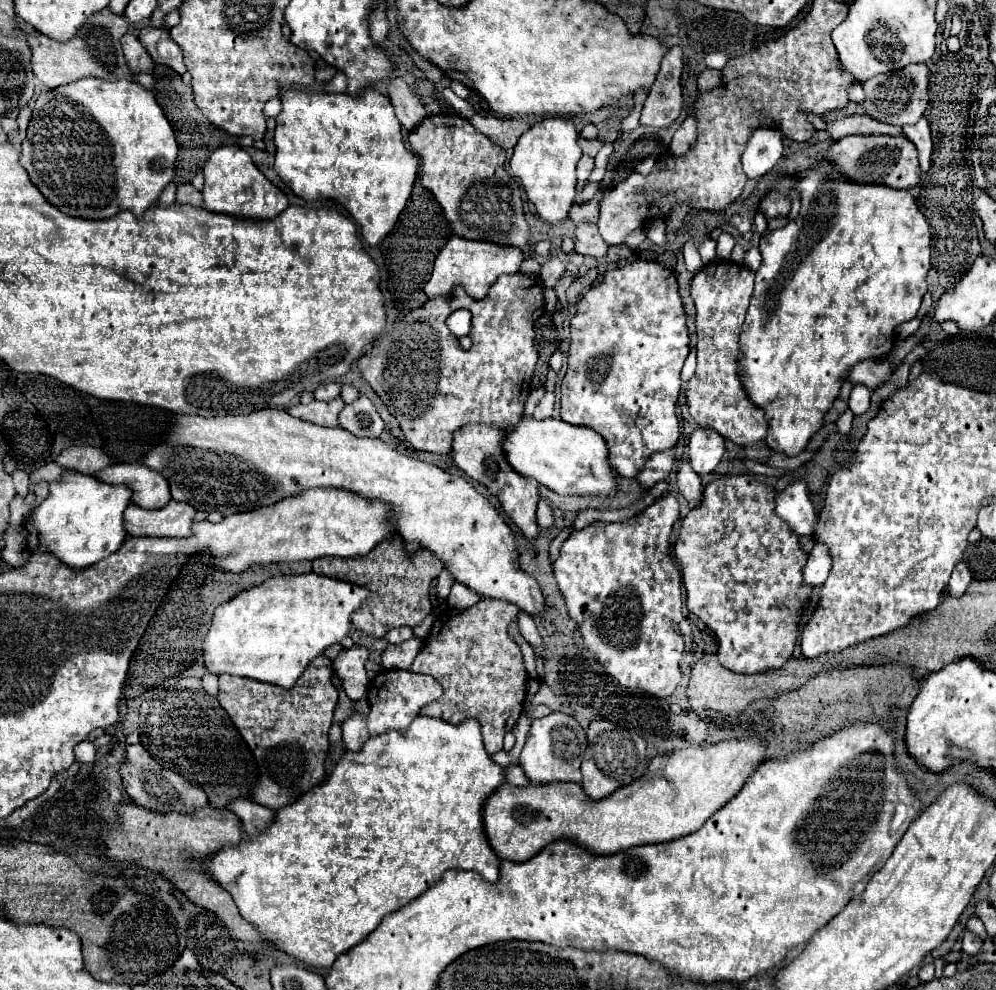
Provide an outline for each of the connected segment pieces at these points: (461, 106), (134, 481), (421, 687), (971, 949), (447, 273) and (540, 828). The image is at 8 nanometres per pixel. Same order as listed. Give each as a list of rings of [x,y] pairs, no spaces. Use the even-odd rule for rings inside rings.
[[[444,89],[444,91],[442,91],[442,97],[444,97],[452,107],[454,107],[454,111],[456,111],[456,113],[460,113],[460,115],[462,115],[462,117],[466,117],[466,119],[470,119],[470,117],[476,113],[470,101],[460,99],[460,97],[458,97],[458,95],[454,95],[450,89]]]
[[[116,463],[100,473],[94,473],[104,483],[124,483],[132,489],[132,503],[142,509],[160,509],[170,497],[170,487],[160,473],[140,463]]]
[[[388,669],[374,677],[374,681],[368,687],[368,701],[370,701],[370,713],[368,713],[368,731],[370,735],[380,735],[390,729],[404,731],[408,725],[418,717],[420,707],[426,703],[432,703],[442,697],[442,685],[430,677],[430,675],[418,675],[404,669]]]
[[[966,931],[964,941],[962,941],[962,949],[964,949],[968,955],[974,955],[974,953],[978,953],[978,949],[980,949],[978,941],[980,941],[978,937],[974,937],[970,931]]]
[[[450,237],[448,245],[438,253],[432,269],[430,281],[424,285],[424,293],[428,299],[432,297],[450,297],[454,289],[460,285],[472,299],[484,299],[490,285],[504,273],[518,273],[520,263],[524,261],[524,253],[516,247],[492,245],[486,241],[468,241],[462,237]]]
[[[750,733],[744,739],[730,739],[708,747],[694,745],[684,751],[658,755],[650,761],[650,767],[642,779],[618,789],[602,801],[592,801],[578,783],[528,783],[524,787],[504,783],[500,789],[496,789],[496,793],[492,793],[492,797],[488,797],[488,801],[484,801],[484,829],[488,833],[488,843],[492,845],[492,849],[496,849],[496,855],[500,859],[522,863],[532,859],[540,849],[544,849],[544,845],[560,837],[574,837],[578,845],[588,847],[598,855],[610,855],[644,843],[678,839],[700,829],[706,823],[706,819],[710,819],[724,803],[728,803],[742,789],[746,779],[760,765],[764,751],[766,743],[760,741],[756,733]]]

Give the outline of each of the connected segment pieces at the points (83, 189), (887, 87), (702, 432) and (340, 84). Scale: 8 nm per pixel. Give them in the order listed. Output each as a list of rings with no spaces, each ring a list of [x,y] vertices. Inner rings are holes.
[[[80,79],[76,83],[50,89],[36,99],[26,139],[22,141],[20,165],[28,171],[30,181],[54,207],[64,209],[72,217],[108,219],[126,209],[140,217],[172,181],[176,157],[178,143],[174,131],[152,91],[132,79]]]
[[[926,63],[908,65],[900,71],[876,75],[864,81],[862,87],[866,93],[866,101],[862,103],[862,109],[866,111],[866,115],[890,125],[916,123],[924,115],[924,109],[928,105],[928,67]]]
[[[696,429],[688,441],[688,459],[698,475],[708,475],[716,469],[724,455],[724,437],[714,429]]]
[[[336,73],[336,77],[330,83],[326,83],[324,91],[326,93],[344,93],[346,91],[346,83],[344,81],[346,81],[346,77],[342,73]]]

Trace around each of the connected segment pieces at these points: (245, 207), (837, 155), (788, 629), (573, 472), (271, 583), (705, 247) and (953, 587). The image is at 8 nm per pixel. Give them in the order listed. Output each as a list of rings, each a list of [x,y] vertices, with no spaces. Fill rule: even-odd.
[[[238,145],[218,147],[206,161],[202,199],[204,199],[202,207],[206,211],[232,215],[238,219],[252,219],[252,221],[274,219],[288,207],[286,195],[258,171],[250,155]]]
[[[848,135],[838,139],[824,151],[824,159],[830,161],[848,181],[862,185],[888,185],[892,189],[910,189],[920,181],[920,167],[916,147],[904,137],[888,135]]]
[[[750,475],[716,477],[704,485],[702,507],[688,511],[686,527],[680,529],[674,545],[674,555],[682,569],[686,587],[686,607],[716,633],[720,663],[742,675],[780,669],[788,659],[792,659],[800,639],[798,623],[812,597],[812,587],[802,579],[808,553],[802,549],[796,533],[774,515],[774,499],[776,489]]]
[[[524,415],[506,431],[500,447],[516,473],[536,479],[558,495],[616,495],[616,473],[608,465],[608,445],[588,427],[572,427],[552,417],[538,421]]]
[[[316,573],[266,579],[262,585],[256,585],[236,595],[232,601],[220,605],[214,611],[208,635],[204,637],[204,645],[202,645],[206,671],[212,675],[222,675],[222,673],[240,675],[240,677],[290,689],[296,683],[296,679],[302,675],[310,659],[322,655],[324,649],[328,649],[330,645],[338,643],[342,637],[348,635],[350,613],[358,609],[366,597],[368,591],[364,587],[330,579],[324,575],[316,575]]]
[[[706,239],[702,245],[700,245],[700,255],[702,255],[702,261],[704,265],[712,263],[716,259],[716,241],[712,239]]]
[[[958,563],[952,577],[950,577],[950,583],[948,583],[948,593],[954,595],[954,597],[962,597],[968,583],[972,581],[972,573],[970,569],[966,567],[966,563]]]

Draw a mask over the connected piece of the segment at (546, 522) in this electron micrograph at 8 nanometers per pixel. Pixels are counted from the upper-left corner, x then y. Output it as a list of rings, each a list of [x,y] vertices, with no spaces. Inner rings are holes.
[[[544,499],[538,503],[538,525],[540,525],[542,529],[552,529],[552,525],[554,525],[552,509],[548,507],[548,503],[546,503]]]

